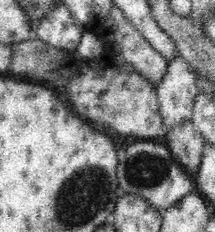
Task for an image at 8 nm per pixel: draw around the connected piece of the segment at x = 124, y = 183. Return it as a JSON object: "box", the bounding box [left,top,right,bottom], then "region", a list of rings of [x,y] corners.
{"box":[118,139,196,214],"region":[[[150,139],[138,141],[124,151],[118,165],[118,181],[120,181],[120,189],[146,199],[163,214],[173,203],[196,189],[192,179],[184,171],[185,169],[173,159],[165,143],[158,145],[158,143],[152,143]]]}

